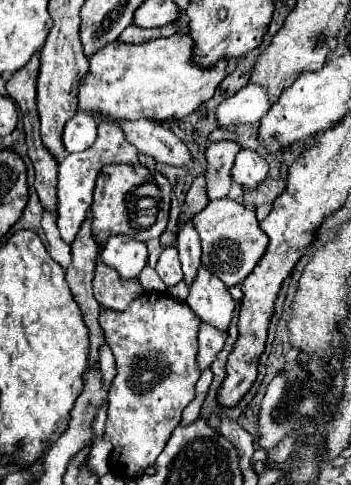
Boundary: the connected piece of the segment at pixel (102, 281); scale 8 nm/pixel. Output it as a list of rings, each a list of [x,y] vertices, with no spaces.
[[[97,263],[95,275],[93,275],[93,295],[97,303],[105,309],[113,311],[125,311],[133,299],[137,299],[143,293],[143,287],[139,281],[123,281],[115,269],[109,265]]]

